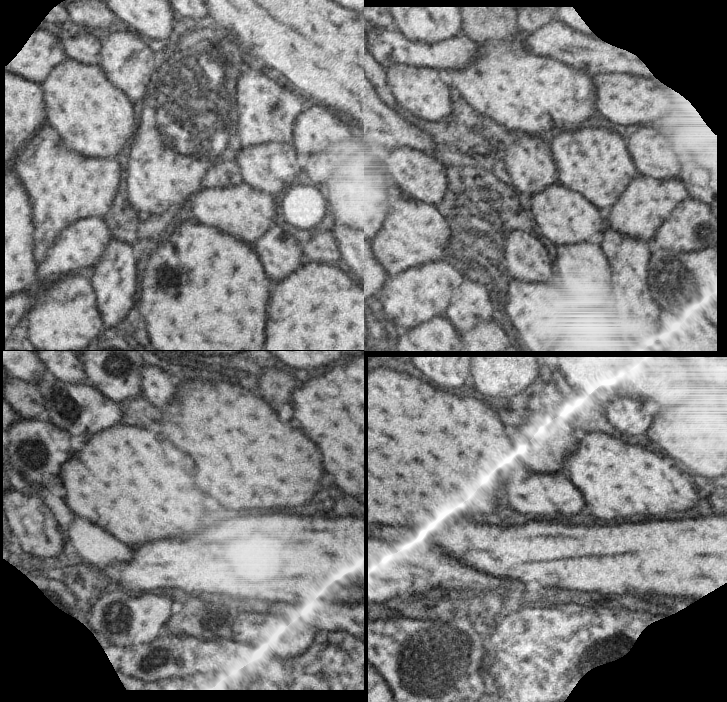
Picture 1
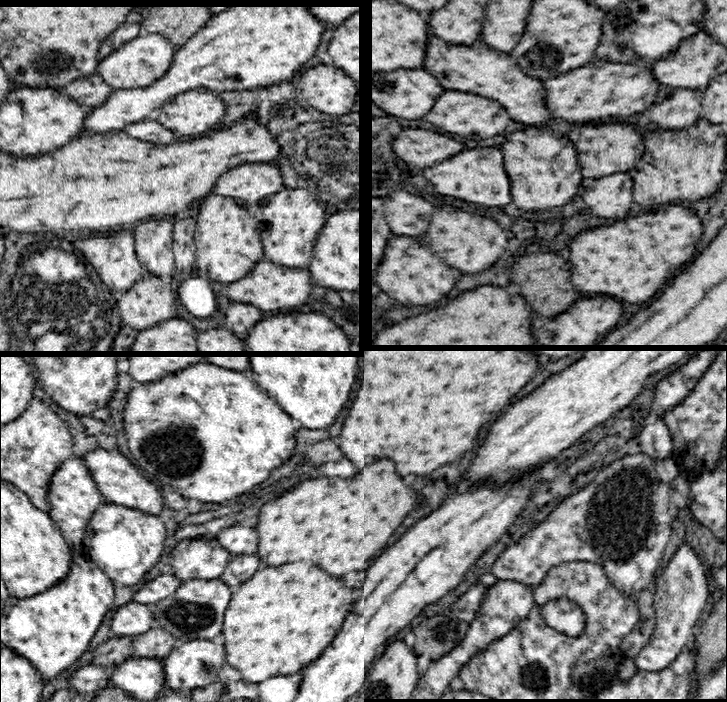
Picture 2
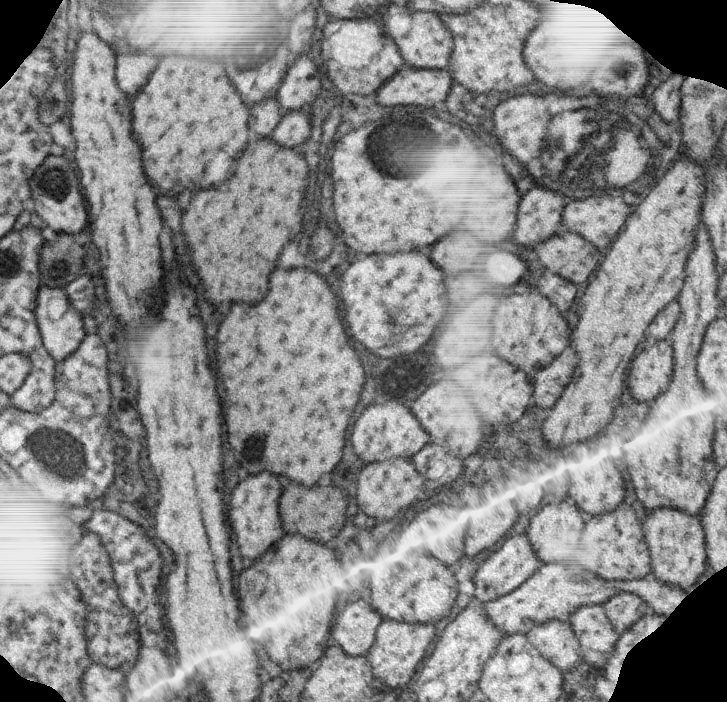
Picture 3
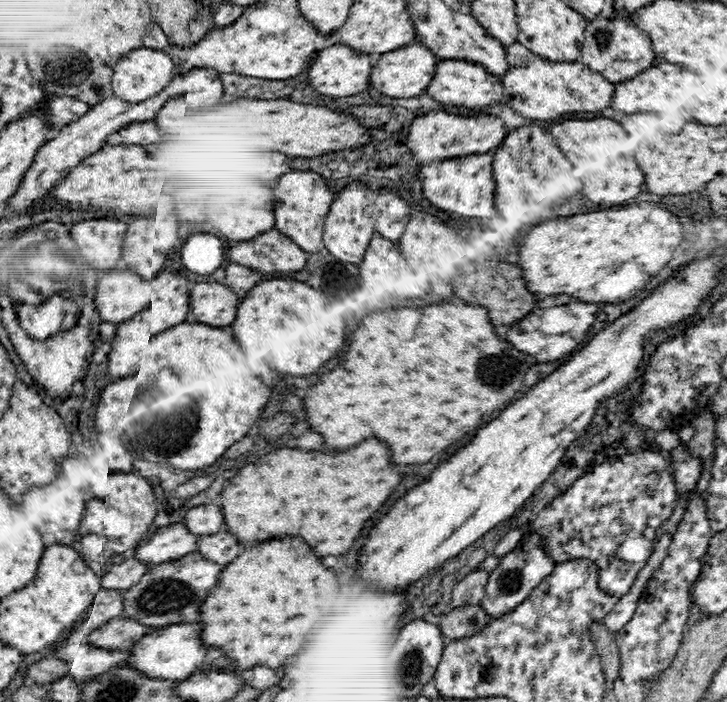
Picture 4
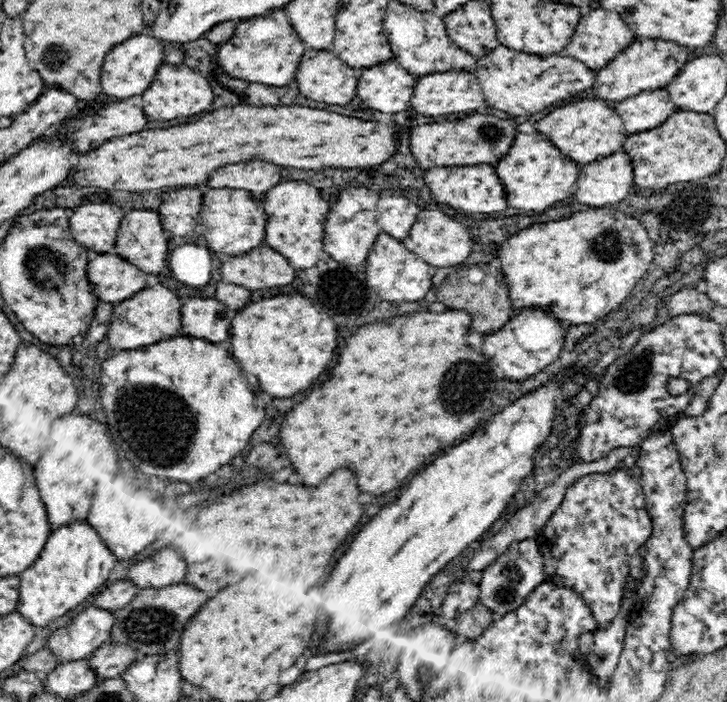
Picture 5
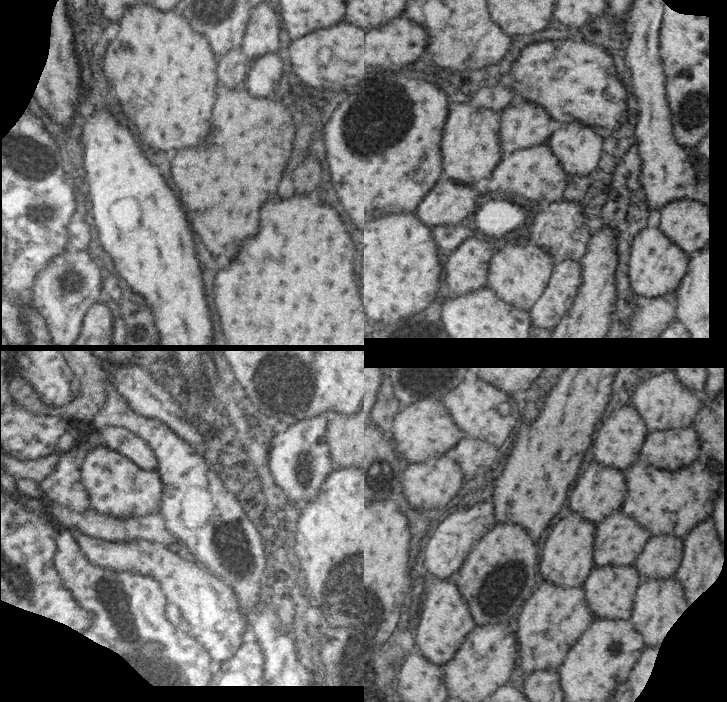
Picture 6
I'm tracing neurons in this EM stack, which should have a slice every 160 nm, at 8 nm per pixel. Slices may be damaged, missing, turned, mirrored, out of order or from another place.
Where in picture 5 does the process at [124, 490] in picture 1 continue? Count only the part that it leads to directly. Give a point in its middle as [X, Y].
[239, 642]

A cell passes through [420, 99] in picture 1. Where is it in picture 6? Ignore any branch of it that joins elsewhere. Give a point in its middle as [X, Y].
[656, 266]

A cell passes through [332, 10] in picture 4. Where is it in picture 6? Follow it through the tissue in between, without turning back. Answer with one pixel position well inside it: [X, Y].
[671, 448]

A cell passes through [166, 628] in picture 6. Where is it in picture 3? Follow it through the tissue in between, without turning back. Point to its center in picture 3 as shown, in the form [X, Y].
[26, 615]

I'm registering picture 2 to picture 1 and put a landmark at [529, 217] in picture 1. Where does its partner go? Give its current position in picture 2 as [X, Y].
[383, 117]

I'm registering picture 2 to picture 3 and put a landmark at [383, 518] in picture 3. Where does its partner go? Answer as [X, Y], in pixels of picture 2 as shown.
[491, 224]

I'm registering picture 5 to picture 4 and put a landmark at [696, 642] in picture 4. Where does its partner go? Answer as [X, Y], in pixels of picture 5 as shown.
[694, 664]

